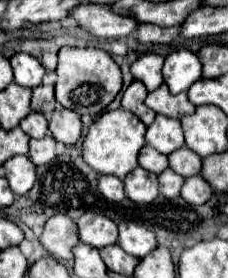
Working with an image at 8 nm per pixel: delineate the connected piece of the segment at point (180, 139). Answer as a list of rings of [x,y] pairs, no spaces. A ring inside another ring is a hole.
[[[156,115],[154,123],[146,131],[146,143],[164,155],[184,147],[184,133],[180,121],[166,115]]]

